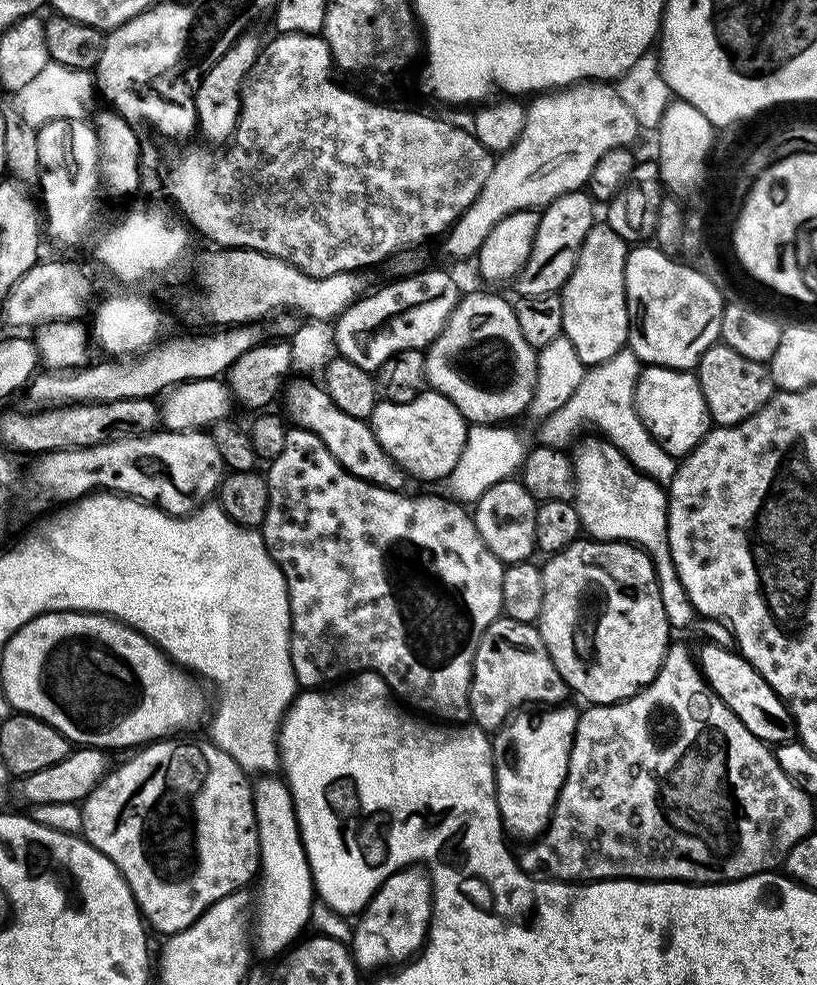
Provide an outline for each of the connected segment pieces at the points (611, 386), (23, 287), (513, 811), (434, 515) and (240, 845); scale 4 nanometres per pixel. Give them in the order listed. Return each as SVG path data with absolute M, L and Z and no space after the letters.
M629 348L619 351L614 358L604 363L589 367L574 394L558 410L554 410L553 414L541 419L540 431L537 432L535 441L539 445L562 450L582 426L592 424L596 427L593 429L611 441L639 472L657 482L672 480L676 473L677 457L666 454L654 442L652 435L642 426L633 404L633 392L641 367L640 360Z
M41 259L10 290L10 294L2 302L4 316L12 324L20 328L35 329L51 320L75 321L88 300L88 291L92 284L88 276L76 264L67 264L64 260Z
M548 706L537 716L516 714L495 729L492 769L496 775L496 801L505 833L520 840L535 841L552 821L556 799L568 773L568 755L576 733L577 709Z
M295 426L289 427L286 434L286 446L282 446L282 454L278 454L267 465L266 481L268 486L268 507L265 510L265 518L262 525L262 535L264 538L264 545L267 546L268 552L272 555L272 560L282 570L284 581L288 587L288 605L290 606L290 622L292 623L292 633L288 636L288 649L290 650L290 662L292 669L296 675L296 683L304 690L320 690L328 684L331 680L336 680L339 676L343 678L351 677L353 674L361 672L376 672L384 679L385 685L389 689L392 688L405 700L408 704L413 704L420 712L429 712L429 717L435 718L440 722L464 722L469 719L470 709L468 706L468 691L472 685L472 660L476 656L476 647L482 638L482 634L486 630L486 626L490 626L490 622L494 622L497 616L502 612L502 578L504 577L505 565L495 556L488 548L486 542L480 537L473 517L470 515L467 507L461 506L455 499L447 498L443 500L440 496L403 496L405 493L400 490L393 490L390 488L379 488L376 484L368 484L364 480L359 480L354 474L350 474L343 468L339 462L334 458L334 454L330 454L330 450L326 450L326 446L322 442L322 438L318 438L318 434L314 434L308 428L298 428Z
M163 738L155 742L146 743L139 750L133 751L125 764L120 764L111 769L104 781L82 801L83 811L83 839L87 840L102 854L106 854L114 862L114 866L124 875L124 881L130 886L132 896L147 923L152 924L158 931L164 932L165 937L170 937L176 932L190 927L209 906L232 892L239 892L252 880L252 875L257 875L261 867L258 830L255 824L255 798L253 796L253 781L249 773L240 767L230 754L226 754L217 744L205 742L200 744L179 744L176 738Z

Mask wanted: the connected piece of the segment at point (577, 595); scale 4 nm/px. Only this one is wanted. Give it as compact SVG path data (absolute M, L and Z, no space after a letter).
M581 538L571 544L566 550L549 555L545 564L542 564L542 614L538 621L540 629L540 643L545 653L554 662L558 674L562 674L564 683L573 693L577 692L582 699L588 700L589 705L594 704L618 704L621 700L629 700L632 695L645 688L658 674L662 662L666 658L670 647L668 632L670 625L666 616L666 610L662 606L662 594L656 581L656 568L652 565L652 559L648 553L636 544L629 544L627 540L594 540Z

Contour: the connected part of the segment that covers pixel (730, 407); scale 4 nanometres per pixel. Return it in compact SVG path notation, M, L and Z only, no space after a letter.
M717 342L702 354L700 363L694 369L702 398L706 398L708 415L711 423L716 426L740 424L748 420L774 395L772 374L768 364L759 364L750 358L742 358L738 350L730 350L730 346Z

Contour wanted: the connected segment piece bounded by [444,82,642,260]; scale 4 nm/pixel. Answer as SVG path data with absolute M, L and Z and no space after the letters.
M581 82L569 84L567 88L557 88L537 95L533 104L527 105L526 126L522 126L522 134L507 152L495 157L490 178L486 178L486 186L478 194L478 198L460 215L447 233L444 248L456 260L475 257L479 252L486 234L502 218L511 212L527 212L543 210L554 203L559 196L581 191L594 174L594 166L598 166L598 158L614 148L627 148L635 145L636 135L642 132L641 126L634 118L634 110L625 102L621 89L612 82Z

